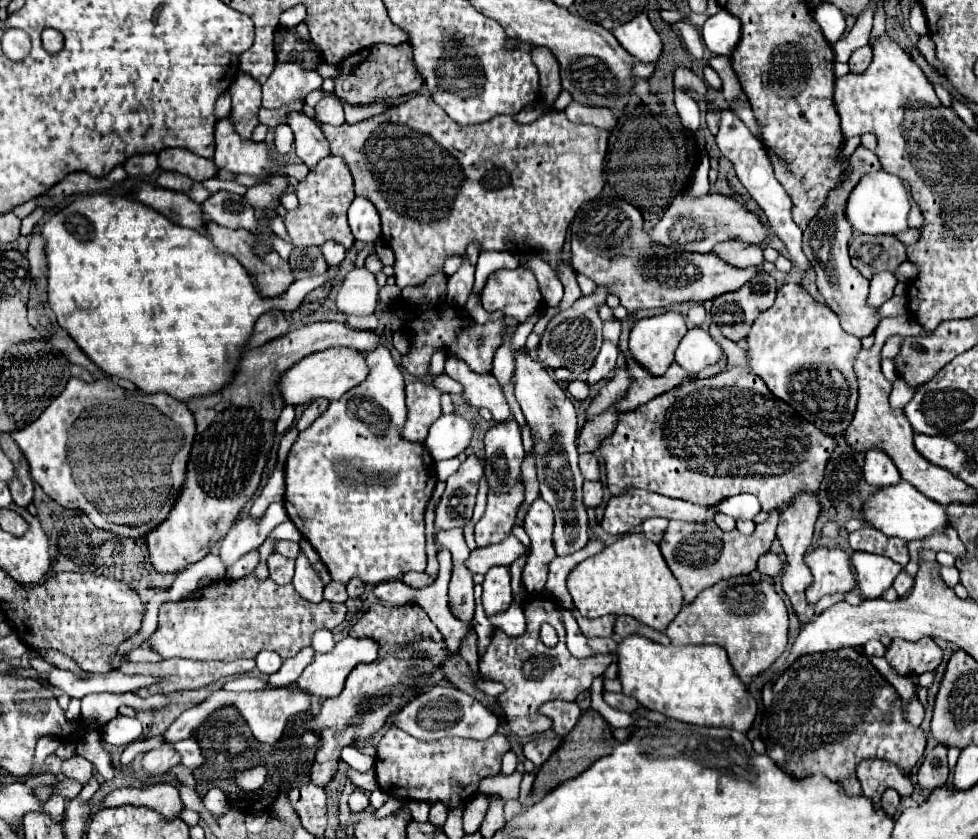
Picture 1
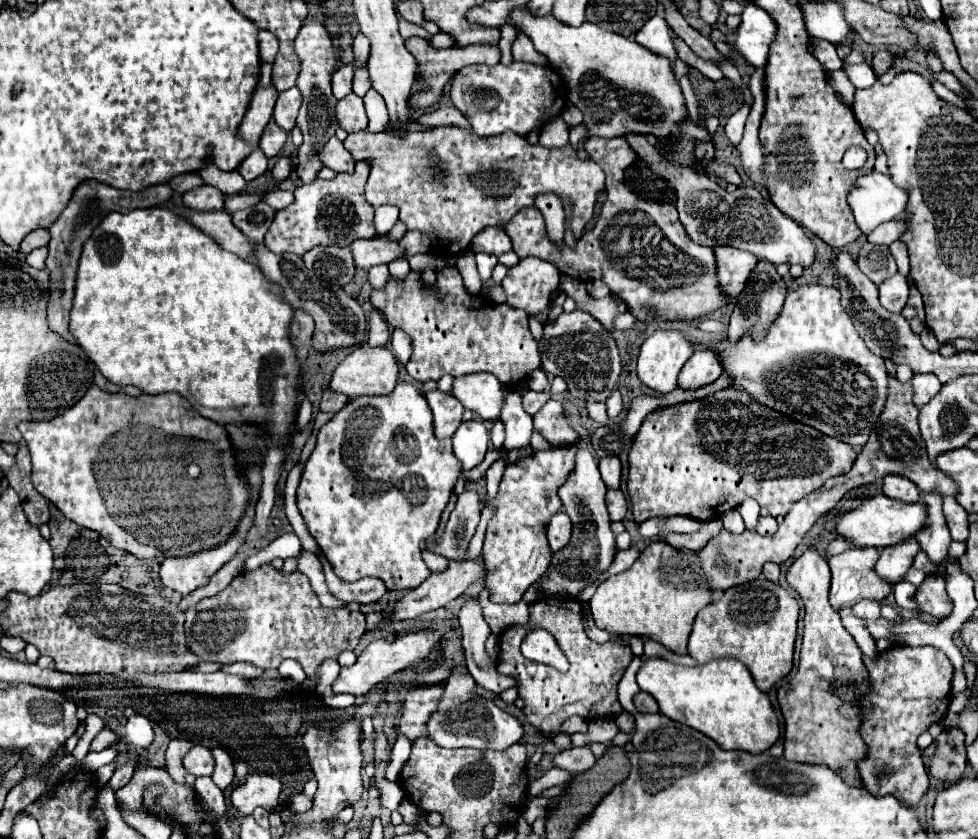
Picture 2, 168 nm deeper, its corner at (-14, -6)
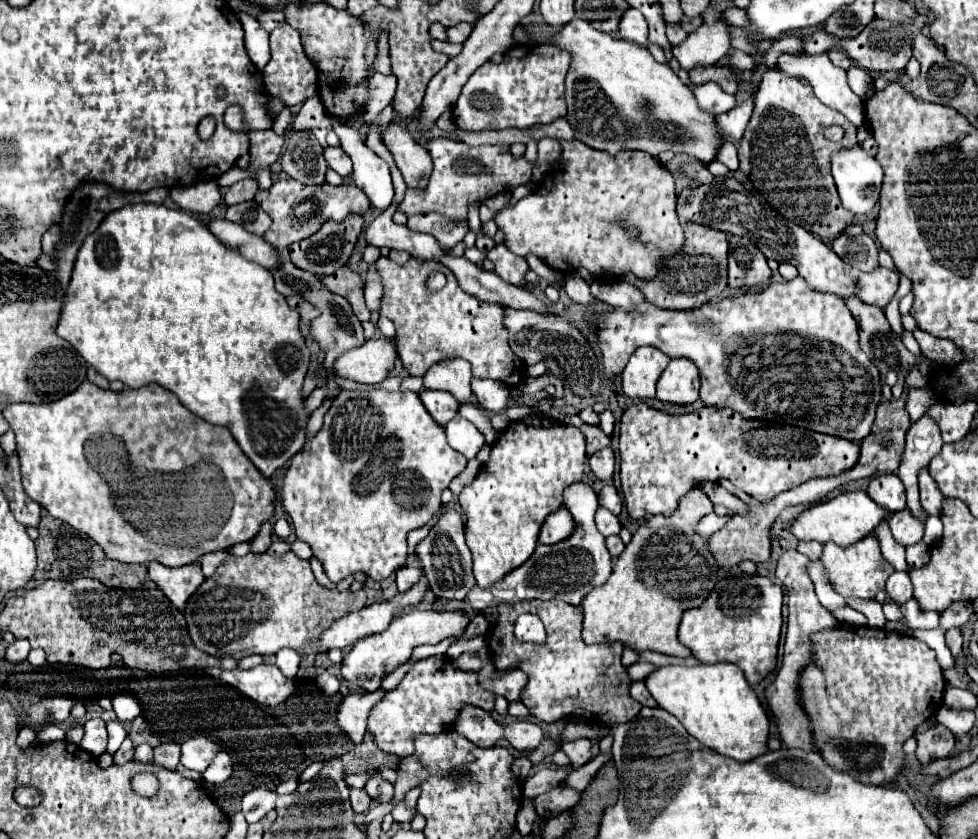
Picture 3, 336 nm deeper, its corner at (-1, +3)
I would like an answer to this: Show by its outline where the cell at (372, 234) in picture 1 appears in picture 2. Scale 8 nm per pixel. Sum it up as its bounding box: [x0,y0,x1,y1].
[374,205,398,235]

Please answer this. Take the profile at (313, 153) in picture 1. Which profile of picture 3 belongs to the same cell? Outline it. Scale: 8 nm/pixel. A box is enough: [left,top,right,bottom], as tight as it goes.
[325,148,351,176]

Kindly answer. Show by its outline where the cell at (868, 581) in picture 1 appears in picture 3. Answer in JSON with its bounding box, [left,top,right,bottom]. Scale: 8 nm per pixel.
[889,508,925,546]

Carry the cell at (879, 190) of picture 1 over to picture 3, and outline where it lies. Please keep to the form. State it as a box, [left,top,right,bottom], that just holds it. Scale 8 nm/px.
[831,144,883,216]

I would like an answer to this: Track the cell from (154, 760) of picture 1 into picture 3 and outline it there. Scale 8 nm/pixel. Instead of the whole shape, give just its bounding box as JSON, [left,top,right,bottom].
[181,736,221,772]

